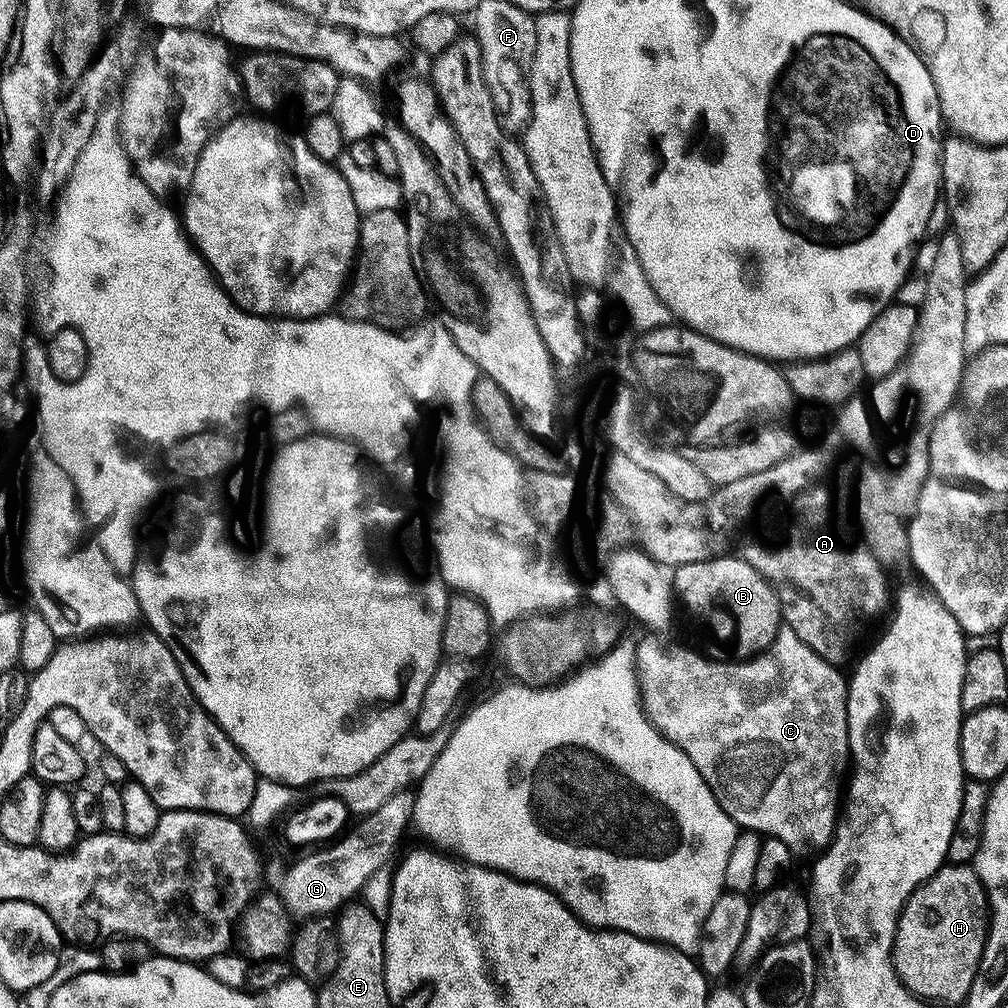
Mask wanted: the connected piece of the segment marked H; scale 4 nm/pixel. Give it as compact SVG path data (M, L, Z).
M954 864L941 868L908 899L904 913L900 916L896 941L892 947L892 961L898 978L915 996L933 1005L963 1005L974 986L974 978L978 978L991 926L992 909L988 903L988 892L984 889L975 867Z

